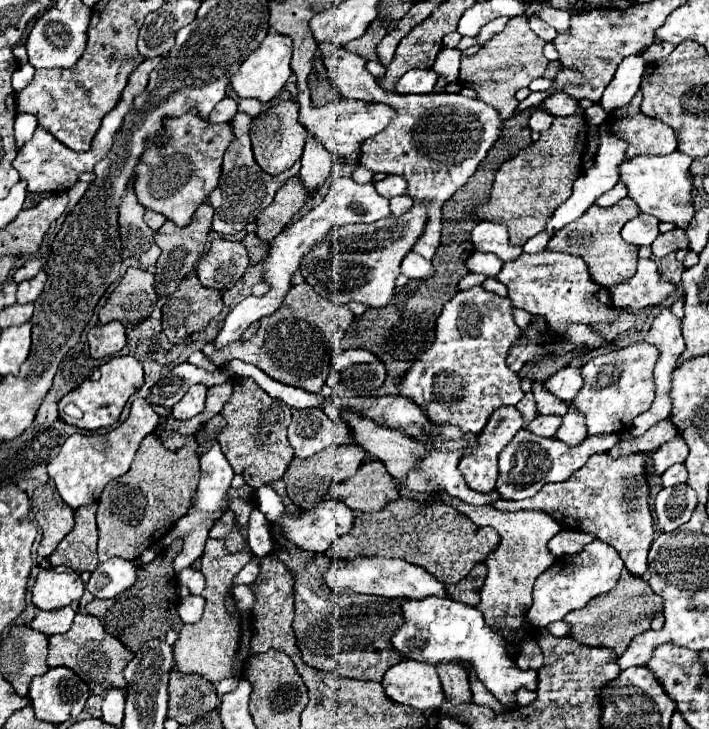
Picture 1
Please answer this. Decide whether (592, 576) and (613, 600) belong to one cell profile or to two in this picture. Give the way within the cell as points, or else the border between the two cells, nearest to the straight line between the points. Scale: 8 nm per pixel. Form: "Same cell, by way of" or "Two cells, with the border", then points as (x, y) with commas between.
Two cells, with the border (564, 620), (568, 613), (587, 607), (587, 604), (592, 599), (611, 591), (619, 583), (621, 574), (625, 570)

